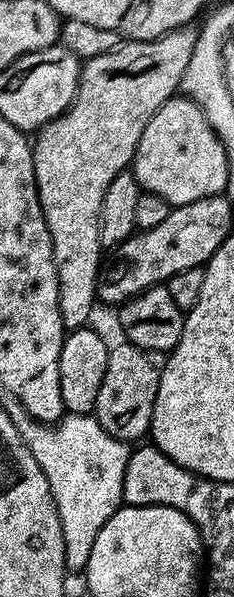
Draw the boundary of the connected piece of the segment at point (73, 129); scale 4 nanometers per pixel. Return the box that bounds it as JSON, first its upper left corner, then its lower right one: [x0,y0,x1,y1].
[33,25,197,329]

